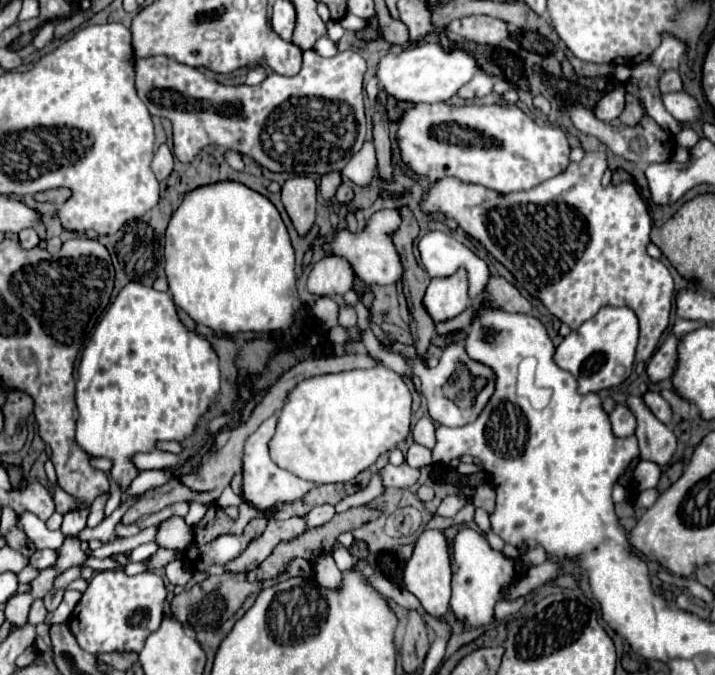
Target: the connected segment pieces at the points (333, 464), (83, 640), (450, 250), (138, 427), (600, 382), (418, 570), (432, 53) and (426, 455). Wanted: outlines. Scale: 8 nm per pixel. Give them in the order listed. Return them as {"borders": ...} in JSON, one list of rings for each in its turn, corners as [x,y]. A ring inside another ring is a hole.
{"borders":[[[[376,365],[372,369],[354,369],[330,375],[316,375],[296,383],[288,393],[282,409],[278,411],[278,425],[270,447],[270,457],[282,469],[288,469],[300,479],[322,483],[346,483],[352,481],[360,471],[370,469],[376,459],[404,441],[410,433],[410,415],[412,415],[412,395],[400,375]]],[[[102,571],[90,579],[86,593],[72,611],[68,623],[80,647],[88,653],[134,651],[140,653],[146,637],[162,623],[162,601],[166,587],[162,579],[150,571],[140,575],[126,575],[122,571]],[[142,615],[148,615],[146,619]]],[[[428,231],[420,237],[418,251],[420,263],[430,277],[450,277],[460,267],[466,267],[470,279],[470,299],[478,297],[490,279],[486,263],[444,231]]],[[[128,283],[118,293],[112,307],[107,308],[82,351],[76,380],[76,441],[90,455],[112,459],[114,467],[110,477],[126,489],[138,475],[130,457],[140,451],[152,451],[156,441],[182,441],[184,437],[190,437],[198,417],[208,411],[218,391],[220,369],[212,345],[180,323],[168,293],[160,293],[140,283]]],[[[602,307],[592,319],[572,331],[556,347],[554,361],[560,369],[572,373],[578,381],[580,393],[596,393],[616,387],[630,377],[634,365],[634,353],[638,343],[638,319],[628,307]]],[[[426,529],[420,533],[420,537],[414,543],[412,557],[406,563],[404,569],[404,585],[410,593],[414,593],[422,607],[434,615],[442,617],[446,615],[450,607],[450,579],[452,579],[452,567],[450,567],[450,543],[446,535],[440,529]]],[[[424,43],[404,49],[400,53],[388,53],[378,65],[378,79],[380,79],[380,89],[396,97],[398,101],[438,103],[438,101],[448,101],[452,95],[456,95],[458,89],[466,85],[476,71],[478,71],[478,61],[472,53],[464,49],[448,51],[438,43]]],[[[414,443],[414,445],[410,445],[410,449],[406,453],[406,463],[410,467],[418,467],[418,469],[426,467],[426,465],[432,463],[432,453],[430,453],[430,449]]]]}

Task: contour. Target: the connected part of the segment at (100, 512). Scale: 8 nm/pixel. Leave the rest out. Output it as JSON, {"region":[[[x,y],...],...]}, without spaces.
{"region":[[[110,491],[94,499],[94,503],[92,503],[92,507],[90,507],[88,521],[86,521],[88,527],[96,527],[96,525],[104,519],[104,507],[106,507],[106,501],[108,501],[108,499],[110,499]]]}

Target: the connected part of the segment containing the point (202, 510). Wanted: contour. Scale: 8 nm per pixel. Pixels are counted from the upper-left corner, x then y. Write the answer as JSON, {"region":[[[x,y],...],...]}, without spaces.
{"region":[[[193,502],[190,505],[189,512],[184,516],[185,522],[189,526],[196,525],[196,523],[198,523],[204,517],[207,510],[207,505]]]}

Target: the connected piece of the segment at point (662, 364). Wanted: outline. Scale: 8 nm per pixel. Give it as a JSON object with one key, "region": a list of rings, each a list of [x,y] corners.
{"region":[[[668,337],[658,351],[650,357],[648,365],[646,365],[646,373],[650,377],[650,381],[658,383],[662,379],[672,377],[672,369],[676,365],[676,345],[678,345],[678,337]]]}

